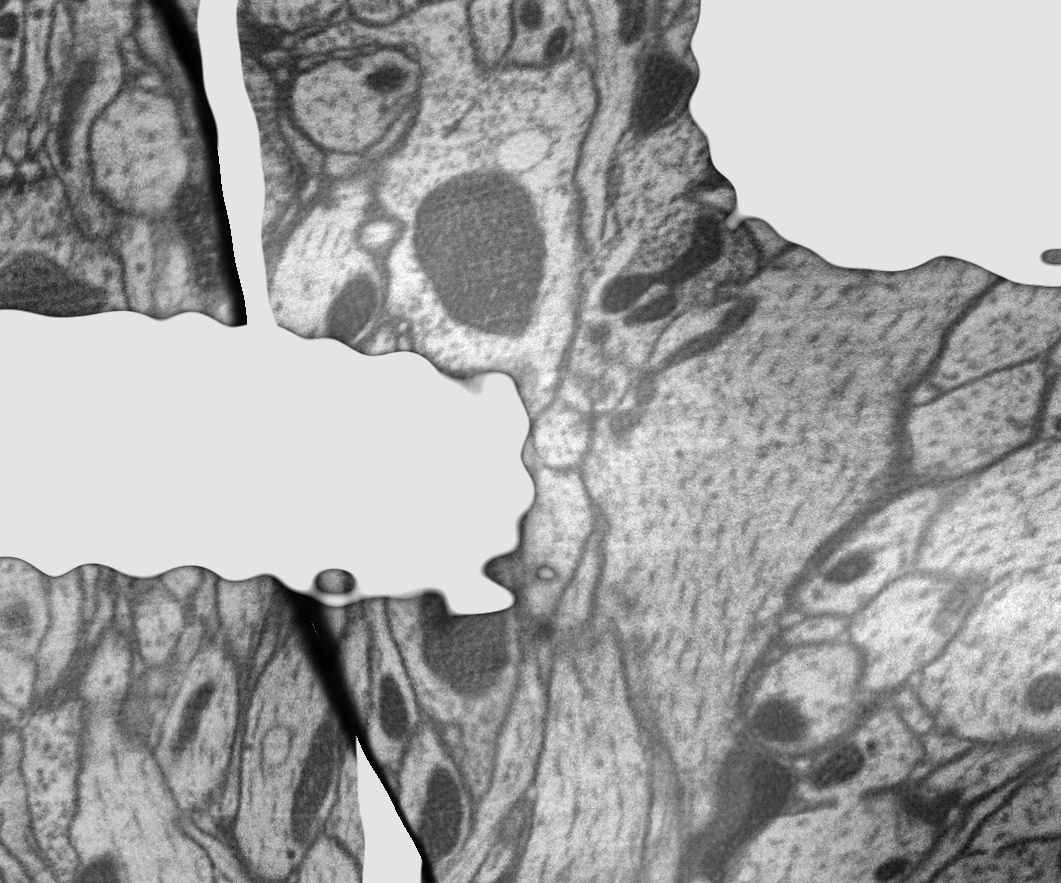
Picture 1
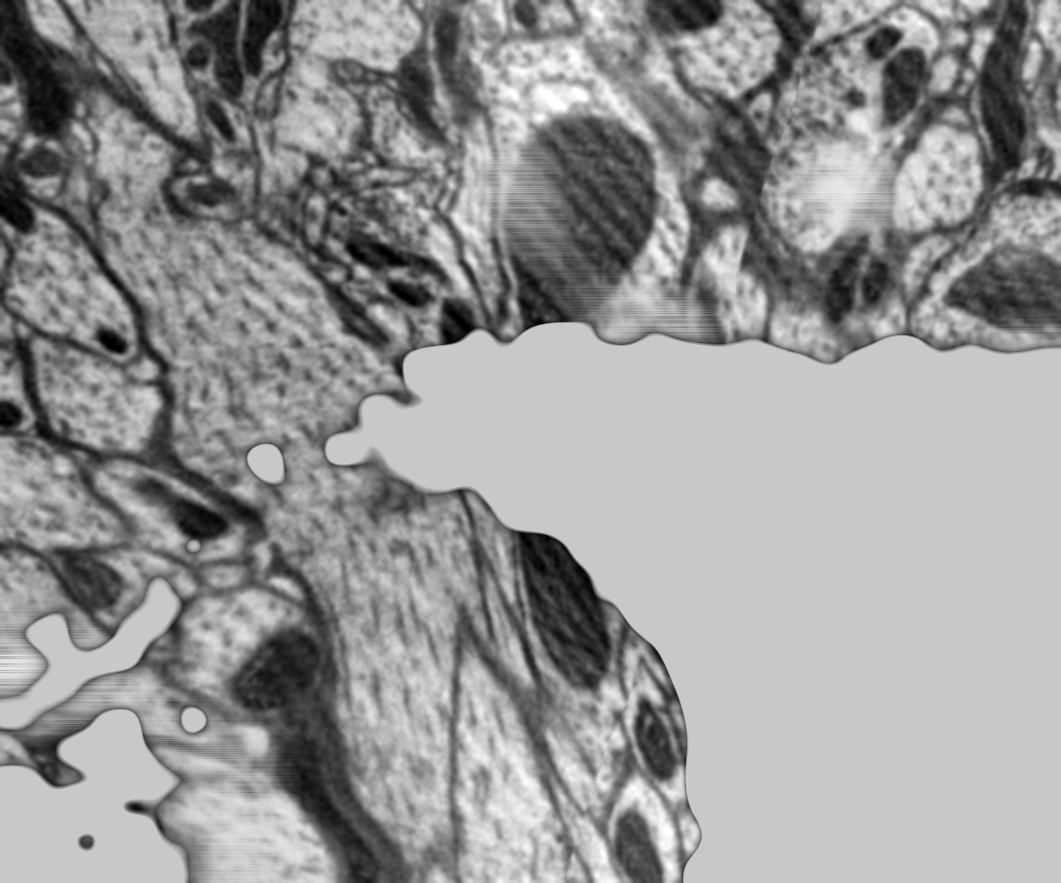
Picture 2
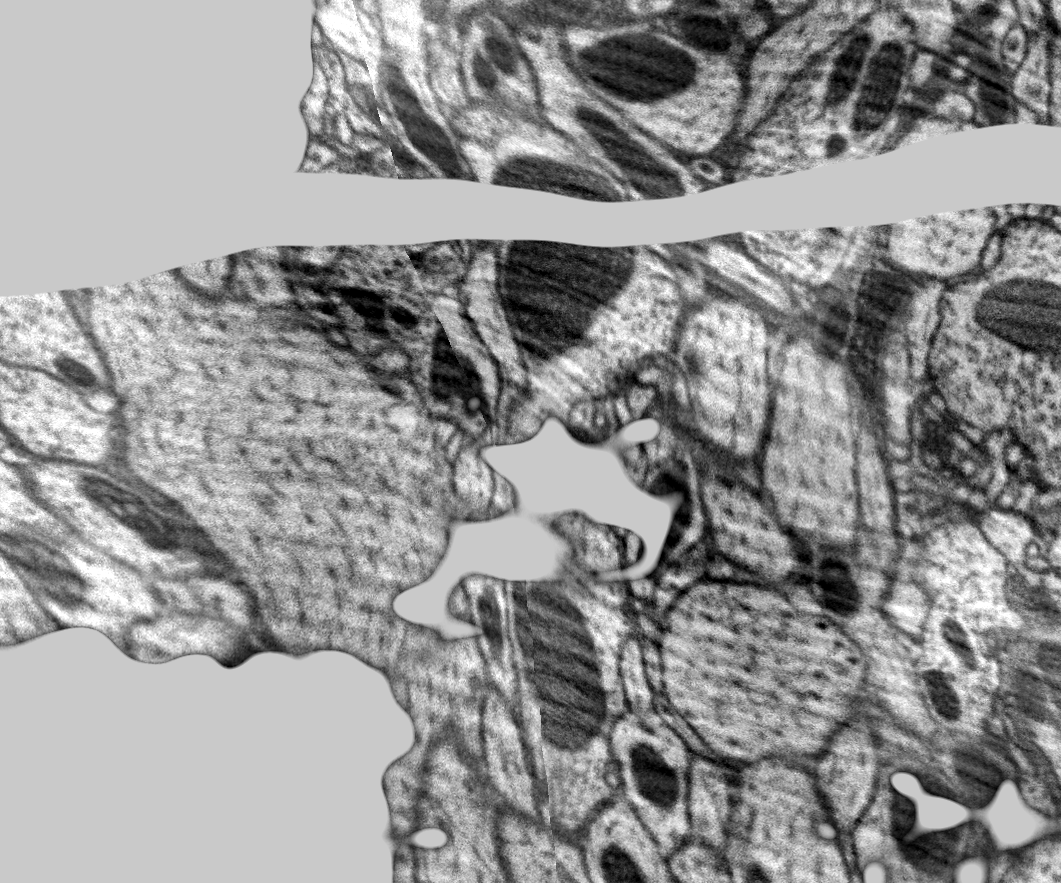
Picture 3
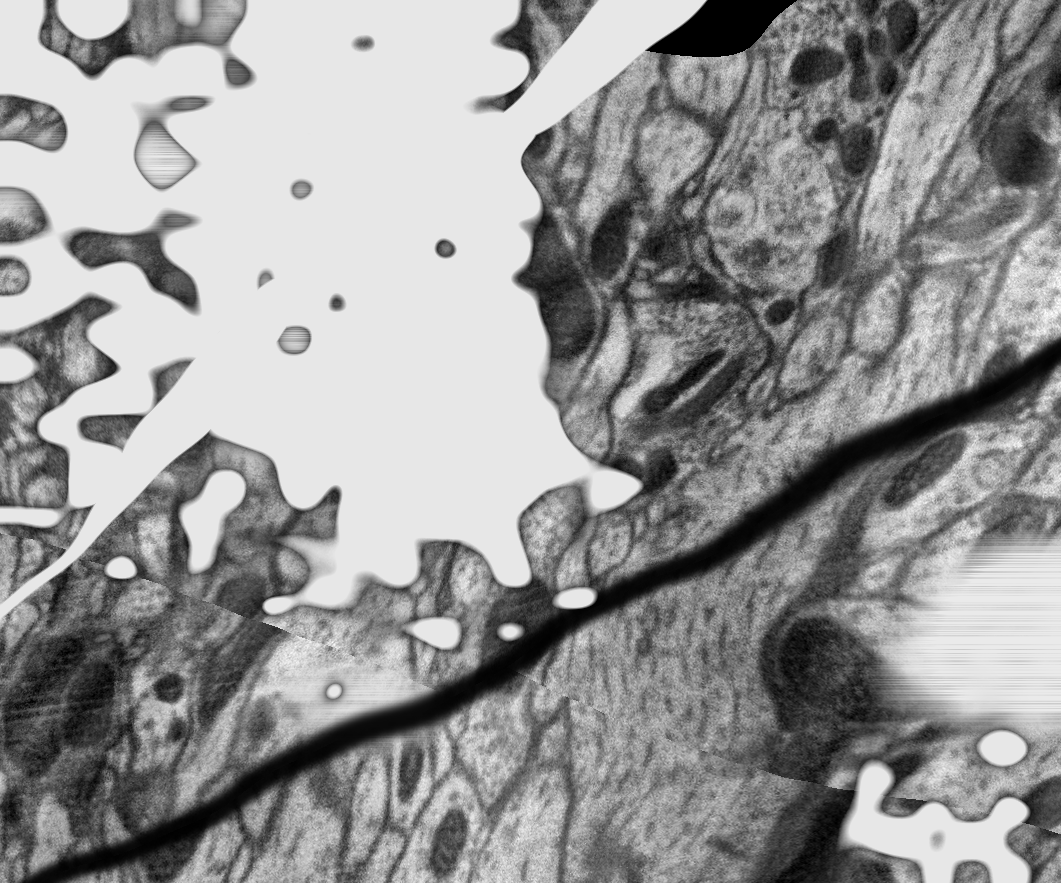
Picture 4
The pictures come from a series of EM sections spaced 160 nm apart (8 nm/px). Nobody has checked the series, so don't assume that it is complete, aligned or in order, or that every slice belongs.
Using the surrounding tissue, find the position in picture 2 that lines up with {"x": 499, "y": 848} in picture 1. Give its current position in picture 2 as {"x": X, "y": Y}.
{"x": 582, "y": 864}

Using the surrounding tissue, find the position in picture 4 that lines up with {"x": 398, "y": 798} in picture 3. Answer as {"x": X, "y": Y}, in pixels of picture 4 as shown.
{"x": 663, "y": 786}

